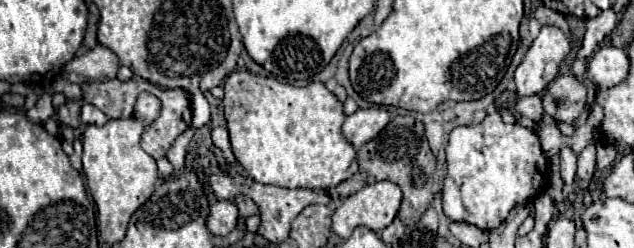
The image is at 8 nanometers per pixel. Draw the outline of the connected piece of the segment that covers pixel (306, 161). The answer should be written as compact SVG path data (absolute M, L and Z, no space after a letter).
M232 71L224 79L222 111L228 123L234 157L244 167L248 177L258 183L286 189L330 189L332 185L336 187L358 171L356 149L342 135L342 123L346 119L342 103L320 81L314 81L306 87L294 87L278 83L274 77L254 75L250 71Z

